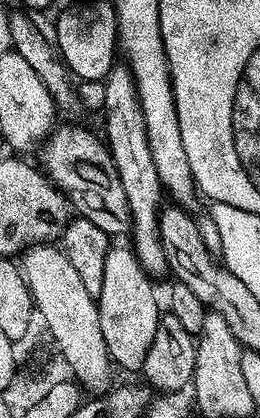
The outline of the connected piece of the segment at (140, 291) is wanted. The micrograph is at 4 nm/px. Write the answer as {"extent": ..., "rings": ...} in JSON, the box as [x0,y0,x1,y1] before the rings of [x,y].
{"extent":[98,245,162,371],"rings":[[[113,245],[109,249],[98,305],[102,338],[106,340],[109,358],[119,369],[121,366],[124,370],[143,371],[146,352],[150,352],[150,344],[154,344],[154,332],[158,332],[162,307],[152,286],[155,286],[153,279],[142,268],[131,245]]]}

